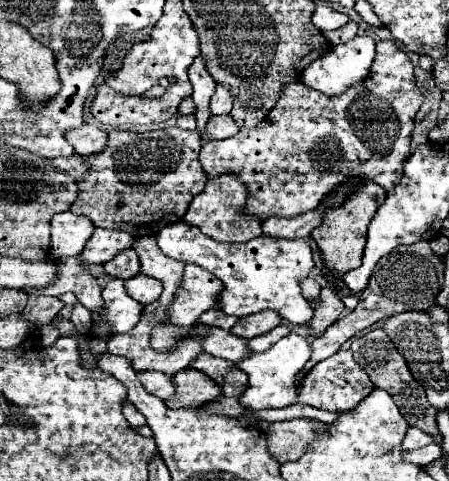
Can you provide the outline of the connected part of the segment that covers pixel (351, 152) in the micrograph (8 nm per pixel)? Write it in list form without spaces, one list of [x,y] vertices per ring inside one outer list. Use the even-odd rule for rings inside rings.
[[[394,40],[376,43],[375,61],[371,65],[369,79],[357,83],[347,93],[337,97],[327,97],[319,91],[311,91],[305,83],[289,83],[283,87],[279,101],[269,111],[269,115],[253,129],[241,129],[235,137],[209,141],[201,153],[199,161],[207,175],[215,177],[221,173],[235,173],[249,189],[249,199],[245,211],[257,215],[259,219],[267,217],[297,217],[307,211],[313,211],[327,191],[341,185],[347,175],[369,177],[385,191],[391,191],[403,177],[403,165],[409,157],[409,141],[413,133],[415,115],[423,103],[423,91],[415,83],[411,59],[401,51]]]

